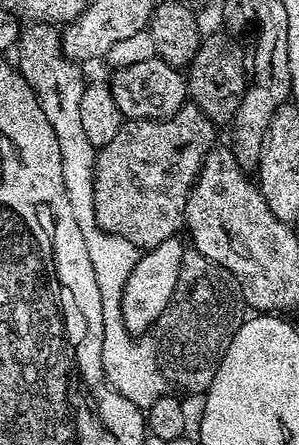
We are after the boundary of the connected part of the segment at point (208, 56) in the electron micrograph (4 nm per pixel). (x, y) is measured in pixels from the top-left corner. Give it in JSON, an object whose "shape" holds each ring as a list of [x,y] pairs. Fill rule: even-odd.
{"shape":[[[229,31],[214,32],[201,37],[196,54],[188,65],[186,90],[189,99],[216,125],[229,125],[240,110],[240,102],[248,83],[248,52],[237,44]]]}

